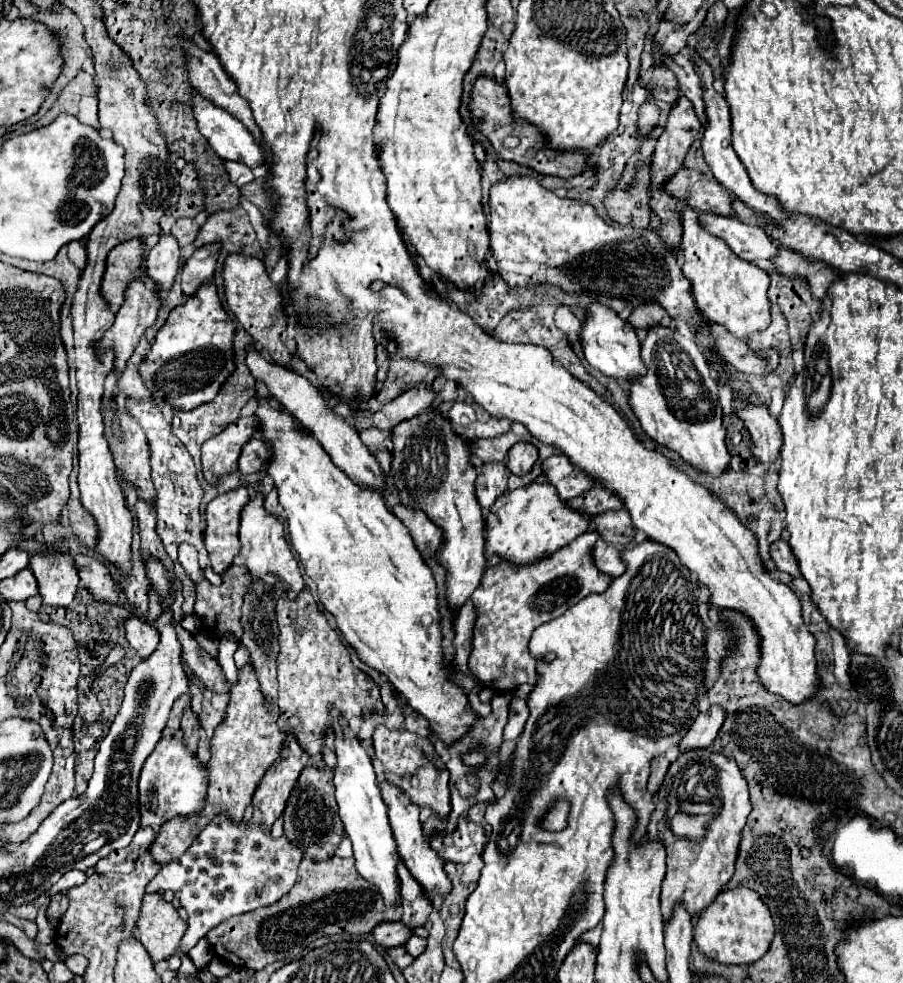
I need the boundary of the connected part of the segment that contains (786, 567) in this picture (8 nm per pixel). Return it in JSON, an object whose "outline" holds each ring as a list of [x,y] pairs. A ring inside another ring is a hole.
{"outline":[[[777,541],[777,543],[773,543],[773,547],[771,547],[771,557],[773,557],[775,565],[777,565],[781,571],[789,573],[791,577],[801,577],[799,563],[797,563],[797,559],[795,559],[795,555],[793,555],[793,551],[791,551],[791,547],[789,547],[787,541]]]}

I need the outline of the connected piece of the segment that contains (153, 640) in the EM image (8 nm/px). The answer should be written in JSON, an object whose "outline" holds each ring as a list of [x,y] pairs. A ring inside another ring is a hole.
{"outline":[[[127,617],[125,619],[125,637],[129,641],[129,645],[145,659],[149,657],[159,643],[159,633],[155,627],[147,625],[145,621],[141,621],[139,617]]]}

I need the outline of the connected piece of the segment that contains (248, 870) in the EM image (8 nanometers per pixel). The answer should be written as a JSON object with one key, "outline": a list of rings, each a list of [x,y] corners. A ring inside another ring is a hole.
{"outline":[[[221,813],[193,839],[191,847],[179,859],[173,859],[167,865],[163,865],[159,875],[147,885],[146,893],[171,890],[181,901],[181,907],[189,915],[189,921],[187,921],[189,927],[177,949],[177,953],[183,953],[191,949],[211,927],[219,925],[223,919],[273,905],[283,895],[287,895],[297,883],[297,867],[301,859],[303,859],[303,849],[299,841],[289,841],[285,835],[275,839],[261,825],[235,823],[231,817],[227,817],[227,813]]]}

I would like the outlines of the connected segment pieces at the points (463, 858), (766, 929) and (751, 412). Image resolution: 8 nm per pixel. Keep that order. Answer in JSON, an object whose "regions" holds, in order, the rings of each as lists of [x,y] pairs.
{"regions":[[[[459,817],[459,823],[453,833],[433,835],[431,847],[445,857],[445,861],[467,863],[469,857],[481,855],[485,845],[485,831],[479,823],[473,823],[465,817]]],[[[737,887],[721,891],[717,899],[701,913],[695,925],[695,943],[707,957],[725,965],[751,965],[761,959],[775,935],[775,925],[769,907],[761,901],[757,891]]],[[[741,399],[735,401],[735,411],[751,433],[751,455],[759,463],[777,461],[783,445],[783,435],[777,419],[773,419],[761,403],[743,405]]]]}

